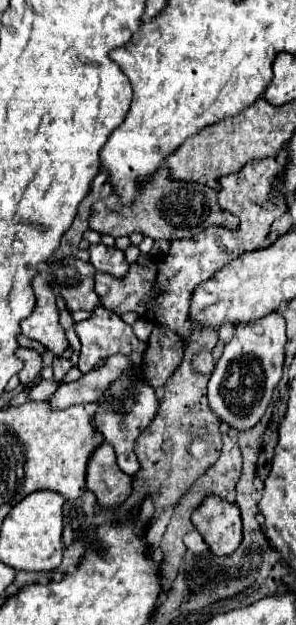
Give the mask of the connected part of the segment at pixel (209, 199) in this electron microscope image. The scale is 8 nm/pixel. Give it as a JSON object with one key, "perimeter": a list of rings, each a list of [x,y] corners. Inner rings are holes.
{"perimeter":[[[161,166],[151,176],[137,182],[137,196],[127,206],[121,202],[121,198],[111,192],[109,196],[97,200],[93,204],[91,216],[89,216],[89,228],[99,234],[109,234],[113,238],[129,236],[133,232],[139,232],[143,236],[151,236],[153,240],[175,240],[175,238],[191,238],[199,232],[203,232],[209,226],[223,226],[223,228],[239,228],[239,218],[231,216],[229,212],[223,212],[217,204],[217,192],[193,184],[193,182],[173,182],[167,176],[167,168]]]}

